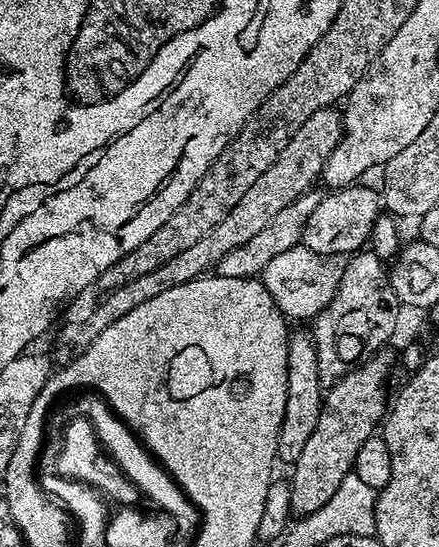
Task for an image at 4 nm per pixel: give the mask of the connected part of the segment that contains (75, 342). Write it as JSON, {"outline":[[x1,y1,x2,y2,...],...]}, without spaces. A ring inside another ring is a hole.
{"outline":[[328,108,313,112,313,116,309,116,309,120,305,120,305,124,297,128,297,132,293,132,285,148,281,148,277,160,273,160,273,164,269,164,269,168,261,172,261,177,246,190,245,196,241,196,241,200,233,204,233,212,229,212,229,216,225,216,225,220,221,220,221,224,217,224,217,228,213,228,209,236,201,236,201,240,197,240,193,248,185,248,185,252,173,256,173,260,165,260,165,264,153,268,153,272,128,278,125,284,121,284,121,288,106,291,98,299,92,315,83,323,66,324,62,327,60,340,71,352,86,350,89,344,93,344,93,340,97,340,97,336,101,336,101,332,105,332,105,328,109,328,109,324,113,324,113,320,121,320,125,312,133,312,137,304,145,304,145,300,153,300,153,296,161,296,161,292,169,292,169,288,177,288,193,281,214,268,221,256,225,256,225,252,233,252,233,248,241,248,241,244,253,240,253,236,257,236,257,232,261,232,261,228,265,228,265,224,269,224,269,220,273,220,277,212,281,212,281,208,293,204,293,200,297,200,316,185,315,182,322,175,323,166,327,163,327,157,331,155,331,150,342,133,343,120,338,109]]}

